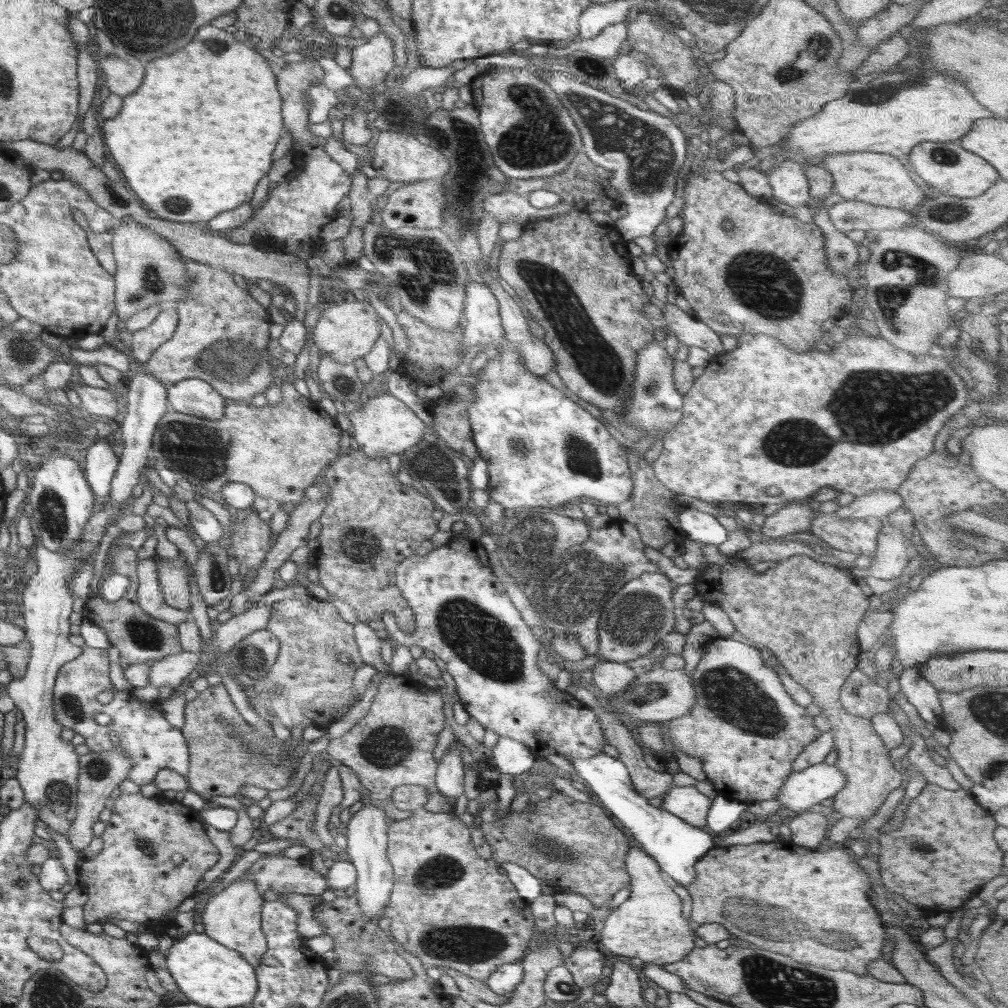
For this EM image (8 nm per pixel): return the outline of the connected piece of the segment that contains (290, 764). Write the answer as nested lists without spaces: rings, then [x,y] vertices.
[[[223,684],[214,685],[214,694],[198,693],[193,701],[187,702],[184,718],[181,733],[189,747],[188,790],[206,799],[210,796],[239,797],[243,786],[274,791],[289,785],[290,771],[296,772],[298,766],[291,754],[294,743],[258,734],[242,718]]]

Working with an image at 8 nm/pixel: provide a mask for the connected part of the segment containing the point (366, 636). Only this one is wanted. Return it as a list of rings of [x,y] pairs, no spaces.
[[[365,622],[354,624],[353,626],[354,638],[357,642],[359,653],[363,664],[374,666],[377,672],[391,672],[389,665],[387,665],[380,655],[380,647],[383,642],[383,634],[380,634],[368,627]]]

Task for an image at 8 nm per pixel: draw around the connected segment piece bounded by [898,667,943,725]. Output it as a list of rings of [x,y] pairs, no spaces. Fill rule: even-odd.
[[[910,667],[899,677],[901,691],[907,697],[908,702],[913,704],[925,722],[936,725],[943,710],[939,701],[938,691],[923,677],[919,668]]]

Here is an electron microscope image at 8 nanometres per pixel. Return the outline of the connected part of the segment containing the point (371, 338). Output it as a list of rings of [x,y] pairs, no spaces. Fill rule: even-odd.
[[[350,297],[330,304],[321,314],[316,327],[313,328],[314,352],[326,353],[342,364],[353,363],[356,359],[363,358],[374,348],[376,340],[381,337],[379,317],[372,305]]]

